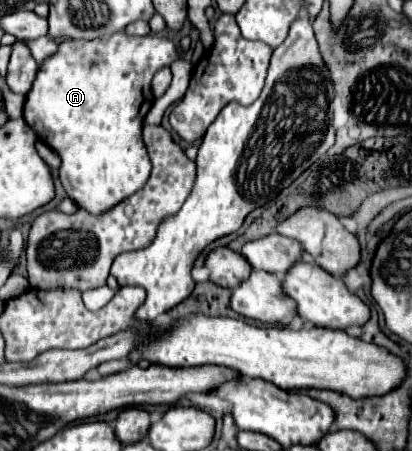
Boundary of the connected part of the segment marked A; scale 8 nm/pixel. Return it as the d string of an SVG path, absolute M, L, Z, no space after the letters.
M114 33L92 41L68 39L60 43L56 55L40 65L32 89L26 95L24 121L36 131L40 141L60 155L60 181L78 207L92 215L102 215L102 211L110 211L110 207L116 207L146 185L152 165L142 141L142 123L154 101L150 83L160 67L168 67L176 59L178 51L170 39L160 35L128 37L126 33Z

